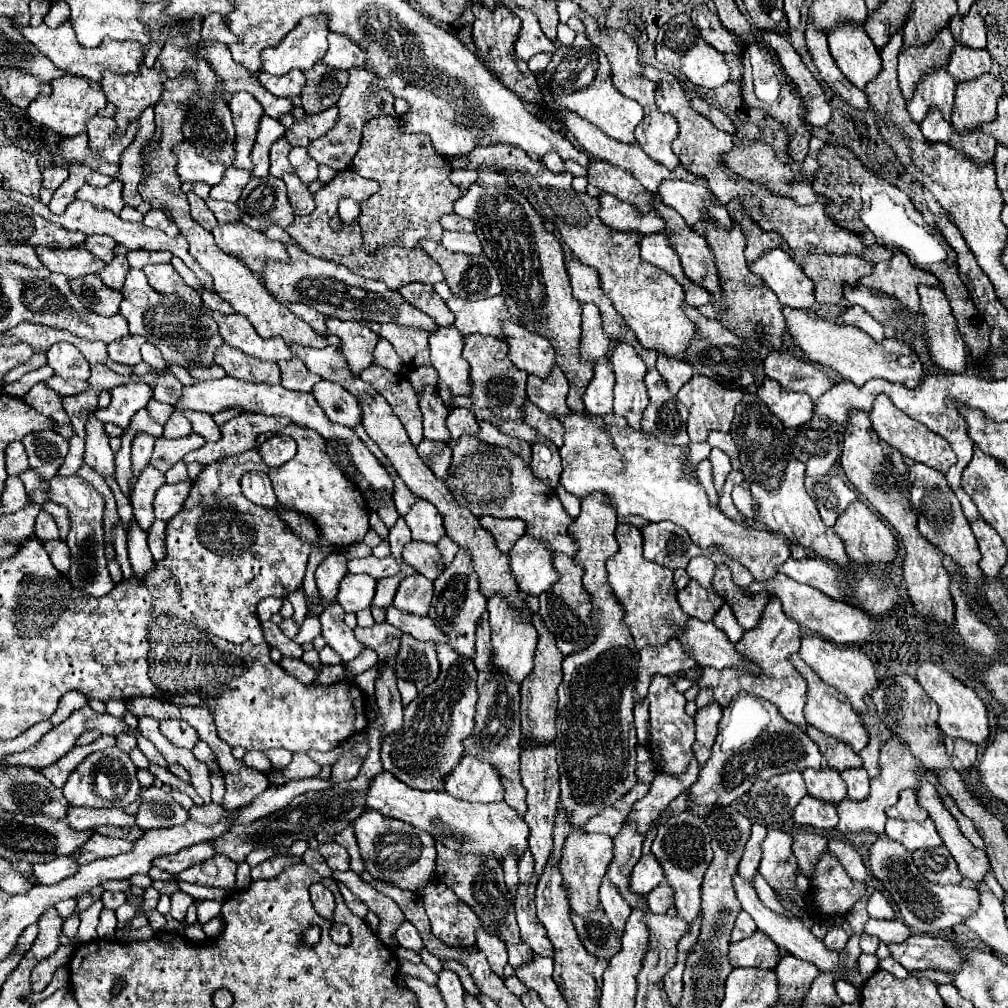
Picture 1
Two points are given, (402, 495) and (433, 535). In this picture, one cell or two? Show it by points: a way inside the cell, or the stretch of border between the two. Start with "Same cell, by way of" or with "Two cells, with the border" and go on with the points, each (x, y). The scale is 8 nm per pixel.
Two cells, with the border (403, 516), (406, 516), (408, 514), (408, 511), (410, 510), (410, 507), (413, 505), (413, 502), (415, 502), (416, 497)

